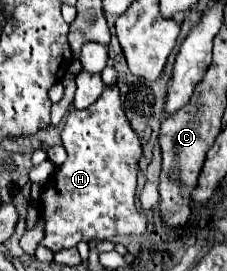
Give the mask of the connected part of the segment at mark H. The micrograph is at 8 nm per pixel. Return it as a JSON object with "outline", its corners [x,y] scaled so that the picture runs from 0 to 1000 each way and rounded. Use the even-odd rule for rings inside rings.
{"outline":[[[463,317],[427,376],[374,406],[313,406],[286,435],[278,472],[278,539],[295,554],[295,590],[251,620],[251,642],[225,657],[225,679],[198,679],[181,731],[181,797],[198,812],[198,878],[181,886],[233,930],[278,915],[322,915],[339,893],[401,886],[489,886],[515,863],[630,863],[648,804],[630,775],[604,775],[595,753],[595,686],[604,686],[604,598],[621,583],[621,524],[586,487],[551,413],[533,406],[524,325]]]}

